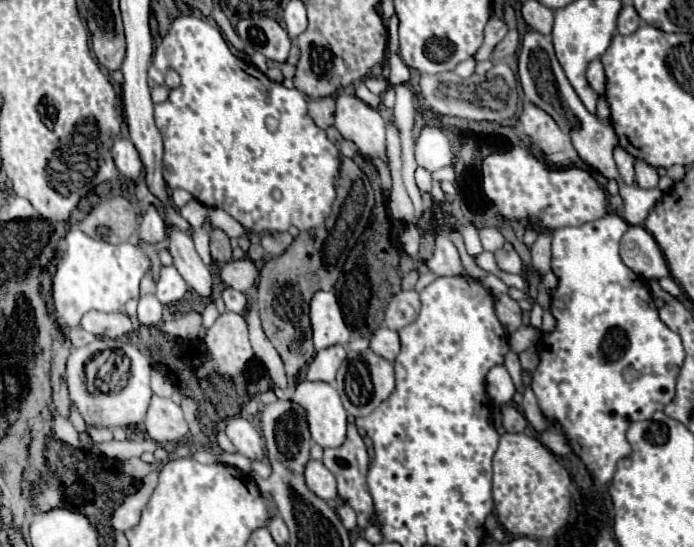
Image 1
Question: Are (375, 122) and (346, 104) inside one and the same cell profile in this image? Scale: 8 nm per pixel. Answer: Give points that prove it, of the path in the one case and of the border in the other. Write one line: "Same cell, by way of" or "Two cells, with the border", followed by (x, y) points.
Same cell, by way of (358, 117)

